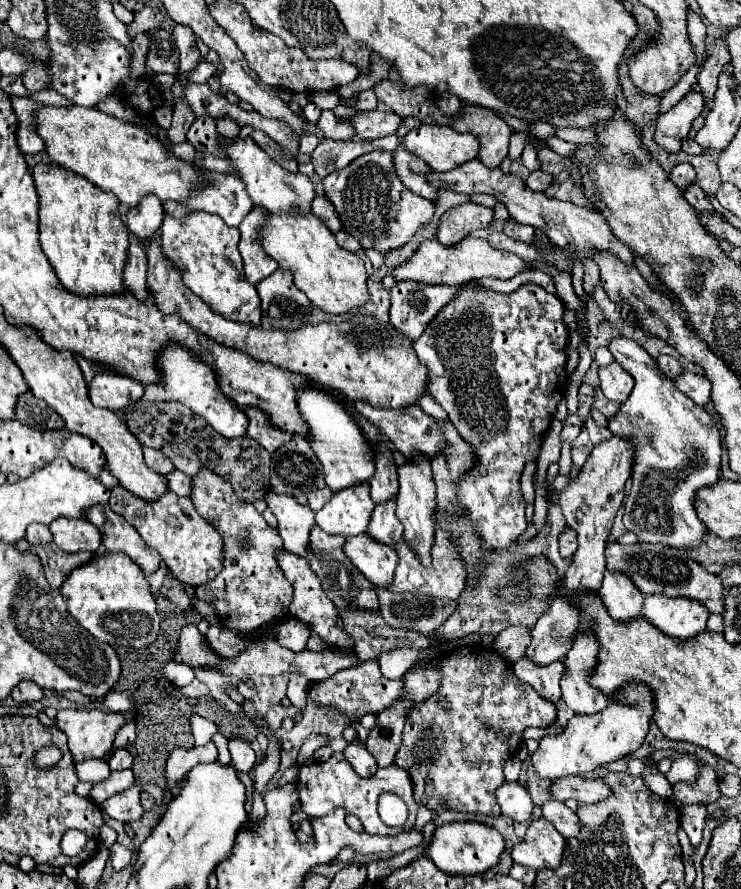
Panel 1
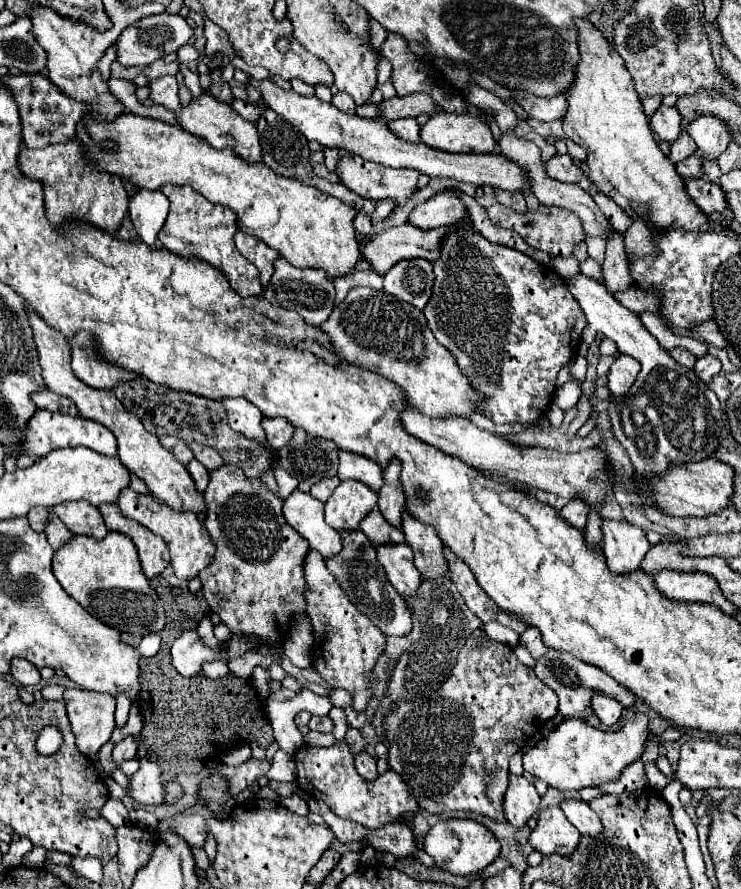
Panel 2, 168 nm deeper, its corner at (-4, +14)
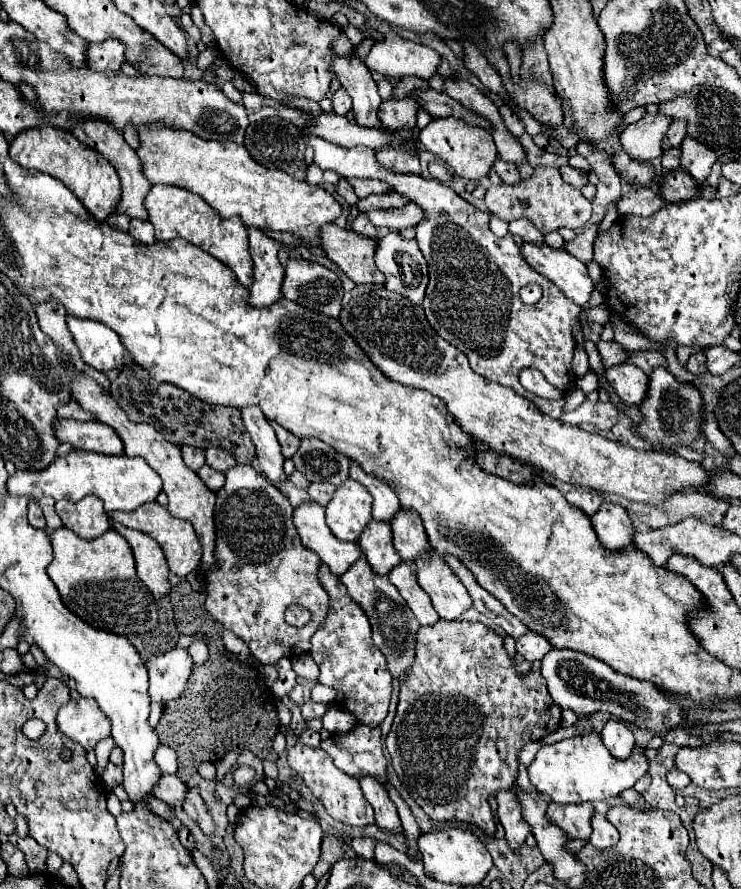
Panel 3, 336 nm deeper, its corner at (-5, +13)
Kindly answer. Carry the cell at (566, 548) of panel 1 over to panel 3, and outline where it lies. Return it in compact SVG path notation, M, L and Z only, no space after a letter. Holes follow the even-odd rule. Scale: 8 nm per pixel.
M573 487L565 497L567 497L567 501L569 501L571 505L583 509L589 517L599 509L599 505L601 505L601 501L603 501L603 499L597 497L593 491L585 491L585 489L577 489L577 487Z

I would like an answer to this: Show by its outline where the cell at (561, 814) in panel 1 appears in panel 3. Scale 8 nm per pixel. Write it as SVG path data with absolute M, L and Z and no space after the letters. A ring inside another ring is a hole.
M595 813L593 819L591 819L591 825L593 825L593 833L591 833L591 839L589 843L597 849L609 849L617 843L619 839L619 831L607 821L607 817Z

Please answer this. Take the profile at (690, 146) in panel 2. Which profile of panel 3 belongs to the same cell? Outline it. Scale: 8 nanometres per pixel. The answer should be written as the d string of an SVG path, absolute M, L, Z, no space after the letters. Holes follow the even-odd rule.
M673 119L673 121L669 123L669 131L667 131L667 135L665 135L663 149L679 147L683 139L685 139L685 121L681 121L681 119Z

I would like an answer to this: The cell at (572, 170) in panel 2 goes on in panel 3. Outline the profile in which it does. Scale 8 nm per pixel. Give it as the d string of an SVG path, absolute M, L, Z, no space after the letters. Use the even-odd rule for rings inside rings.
M565 165L565 167L559 167L559 171L561 171L561 177L563 177L563 181L565 181L565 183L569 183L571 187L575 187L575 189L581 189L583 185L587 185L587 173L585 173L585 171L573 169L573 167L569 167L569 165Z

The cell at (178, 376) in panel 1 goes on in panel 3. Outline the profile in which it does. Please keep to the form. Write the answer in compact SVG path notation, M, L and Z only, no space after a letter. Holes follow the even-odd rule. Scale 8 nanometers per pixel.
M255 405L243 407L241 415L243 415L245 429L249 431L253 443L255 443L259 467L261 467L265 479L277 487L279 483L287 481L287 475L283 471L285 457L281 455L281 445L275 437L275 431L269 425L269 421L265 419L261 407L255 407Z

